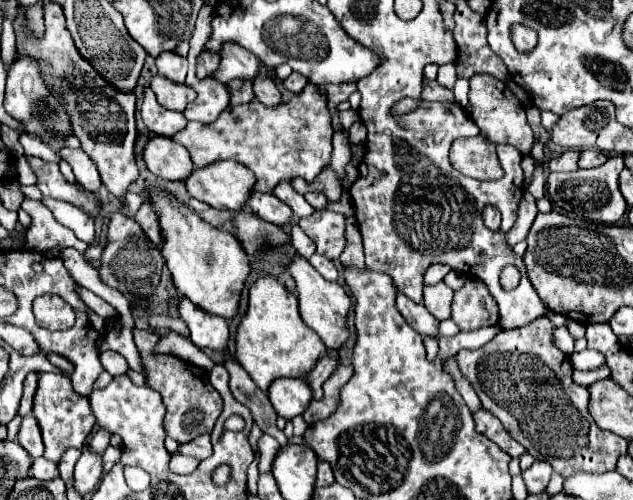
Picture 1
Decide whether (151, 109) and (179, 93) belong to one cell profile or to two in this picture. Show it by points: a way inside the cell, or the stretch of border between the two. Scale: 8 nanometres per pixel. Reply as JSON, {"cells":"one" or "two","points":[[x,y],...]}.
{"cells":"two","points":[[148,86],[156,95],[157,101],[164,108],[183,113]]}

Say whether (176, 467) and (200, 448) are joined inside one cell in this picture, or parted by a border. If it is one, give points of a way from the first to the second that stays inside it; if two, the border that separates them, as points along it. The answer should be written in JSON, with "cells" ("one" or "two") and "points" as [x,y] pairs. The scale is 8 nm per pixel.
{"cells":"two","points":[[171,456],[184,455],[187,457],[195,458],[199,461]]}

